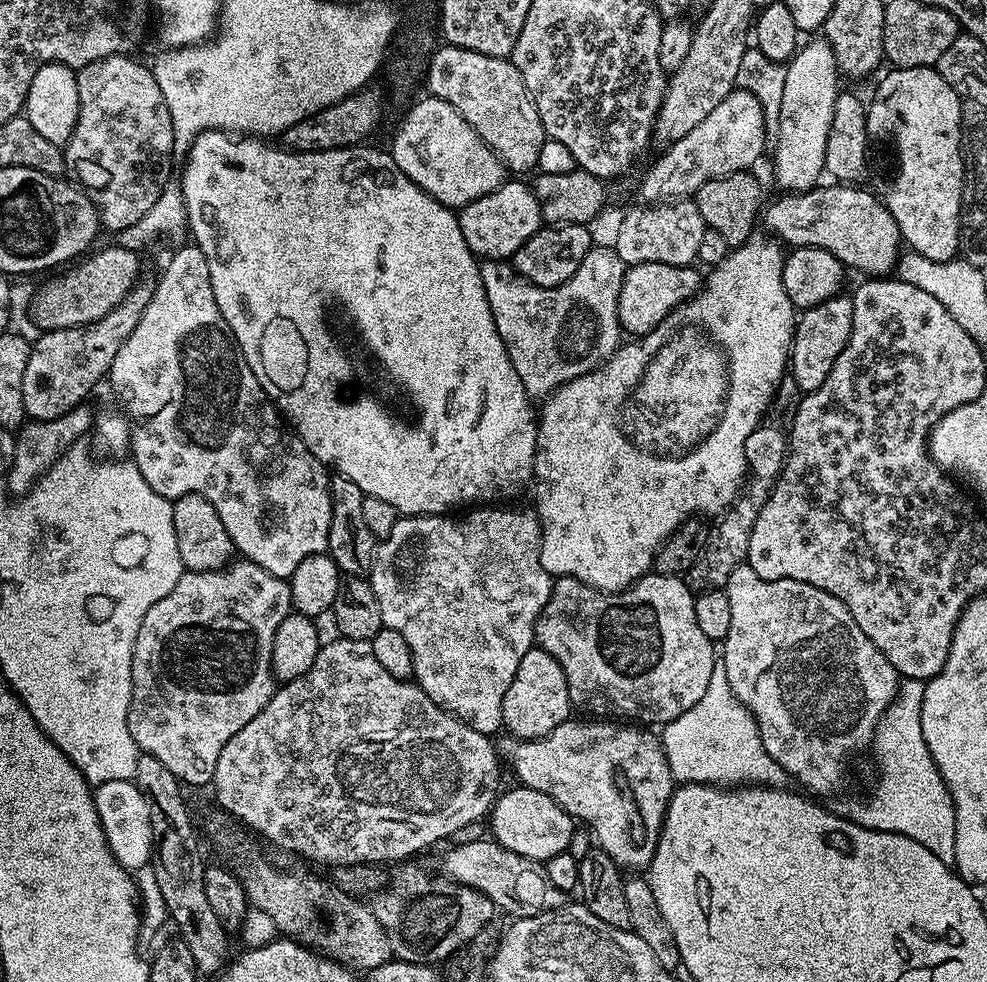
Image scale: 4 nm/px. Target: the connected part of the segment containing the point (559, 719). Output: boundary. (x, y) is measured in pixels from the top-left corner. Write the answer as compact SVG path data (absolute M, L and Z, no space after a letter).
M534 646L522 657L522 662L518 662L514 682L510 682L510 690L506 690L506 698L502 698L502 718L507 735L517 740L537 740L550 734L559 724L569 719L572 711L572 699L566 686L566 674L562 674L562 666L558 666L556 659L546 654L546 650Z

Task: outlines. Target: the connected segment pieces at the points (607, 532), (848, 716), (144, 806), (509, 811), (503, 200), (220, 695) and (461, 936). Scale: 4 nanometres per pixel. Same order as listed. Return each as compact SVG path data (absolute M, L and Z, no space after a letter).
M753 238L739 248L731 249L727 258L709 271L712 273L706 276L700 291L677 306L654 330L631 342L621 343L605 364L566 382L543 401L544 409L541 412L539 409L538 423L534 428L531 483L536 484L534 507L540 520L542 566L554 578L569 576L603 592L620 592L653 571L656 552L678 525L693 518L719 517L740 495L748 470L746 438L760 427L765 419L764 411L777 399L780 381L785 379L790 364L792 335L796 332L798 319L797 309L792 307L786 294L786 286L782 286L785 253L780 252L781 245L775 239L764 239L768 240Z
M745 562L734 570L734 574L730 574L722 591L730 598L730 634L726 634L726 638L722 641L722 663L726 670L726 678L738 702L742 702L742 706L746 706L746 710L756 719L762 746L766 746L766 754L770 754L770 758L774 758L774 762L778 762L778 766L782 766L782 770L789 777L796 776L801 789L809 788L804 790L809 793L817 792L817 794L812 793L817 797L828 796L831 792L838 791L844 784L844 775L848 772L848 755L858 751L863 744L865 747L871 741L878 722L884 716L884 711L896 699L902 683L900 673L894 670L894 666L890 666L886 654L882 654L882 650L878 650L878 646L874 646L874 642L870 642L870 638L862 634L862 626L854 622L850 610L846 610L843 602L826 594L826 590L818 590L818 586L810 586L797 580L758 578L758 574L754 574L752 567Z
M135 780L102 782L95 785L92 797L98 810L98 822L117 862L129 870L151 865L154 832L150 830L150 804Z
M523 786L515 787L509 792L501 791L496 797L490 813L491 839L514 854L522 854L522 858L541 862L554 858L554 854L566 852L574 831L571 814L538 790L530 790Z
M509 179L490 194L459 209L460 236L466 238L473 257L507 261L542 227L540 199L529 185L527 188L516 180L519 179Z
M236 558L226 568L219 568L217 572L190 572L178 578L178 586L166 594L159 602L154 602L150 610L146 610L146 618L142 618L142 626L138 626L138 638L134 642L134 654L132 655L132 701L128 711L128 725L134 742L139 746L145 756L158 758L170 774L180 779L181 785L205 784L211 785L214 778L214 770L218 766L218 754L222 754L222 746L250 722L264 709L266 702L270 702L274 691L274 677L272 675L272 647L274 646L274 634L278 634L278 626L282 626L282 618L293 611L291 586L283 576L275 576L262 566L258 566L252 560Z
M404 862L397 867L400 869L393 874L392 881L377 894L376 901L371 901L370 907L390 942L395 959L436 966L439 960L471 945L476 935L489 927L494 909L486 894L456 885L453 880L441 879L436 892L437 877L427 876L412 863Z

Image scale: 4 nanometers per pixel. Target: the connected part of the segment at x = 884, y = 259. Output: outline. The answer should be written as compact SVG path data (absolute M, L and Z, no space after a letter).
M832 182L829 183L829 185L829 188L824 188L825 186L817 186L809 191L799 194L780 194L780 197L778 197L777 200L769 206L769 208L767 205L767 207L763 209L762 228L764 224L765 230L768 231L765 233L771 234L777 241L783 242L785 245L788 243L788 246L791 246L792 248L825 248L827 252L834 254L840 259L840 263L847 266L849 269L857 268L857 270L860 272L868 272L864 274L867 274L872 278L887 277L889 273L895 269L896 262L902 255L902 241L900 239L900 231L894 222L894 218L888 214L888 205L884 203L883 199L881 199L879 195L875 196L874 193L867 192L866 189L860 188L864 186L853 186L851 184L842 184L839 182Z

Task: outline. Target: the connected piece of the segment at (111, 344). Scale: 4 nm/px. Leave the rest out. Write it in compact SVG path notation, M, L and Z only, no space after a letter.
M138 282L98 322L83 328L59 328L53 332L41 331L40 337L31 341L26 358L26 371L22 373L22 402L24 415L29 421L53 420L70 410L81 407L92 392L92 387L112 371L112 363L122 350L122 342L134 334L134 326L150 306L153 285Z

